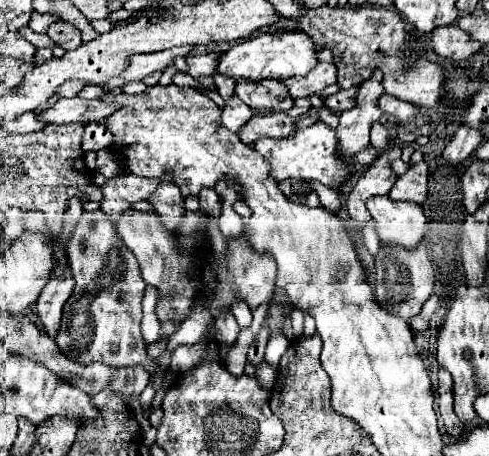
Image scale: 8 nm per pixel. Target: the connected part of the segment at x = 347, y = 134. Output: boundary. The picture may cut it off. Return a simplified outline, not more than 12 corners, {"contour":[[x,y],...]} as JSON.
{"contour":[[379,68],[359,86],[357,104],[339,116],[339,154],[369,144],[385,94]]}

